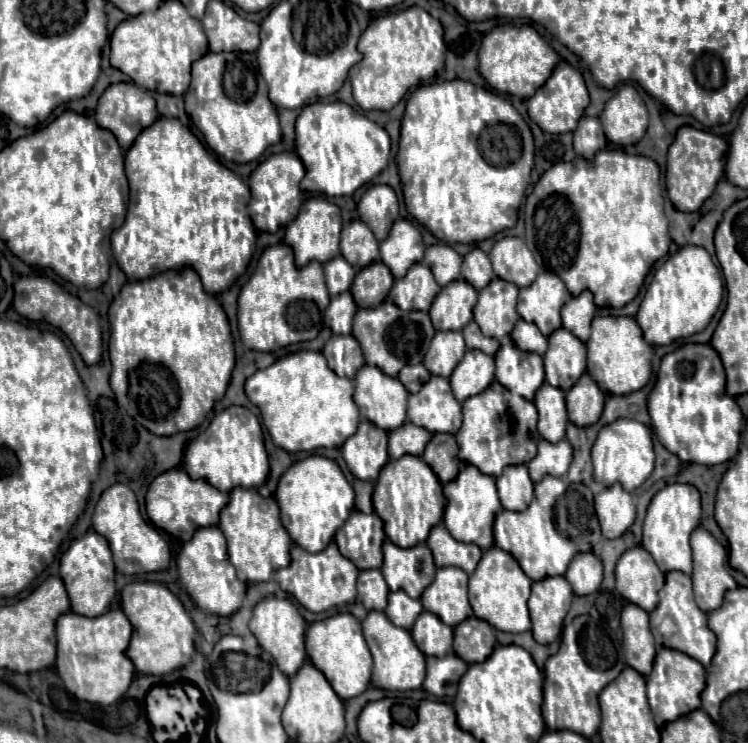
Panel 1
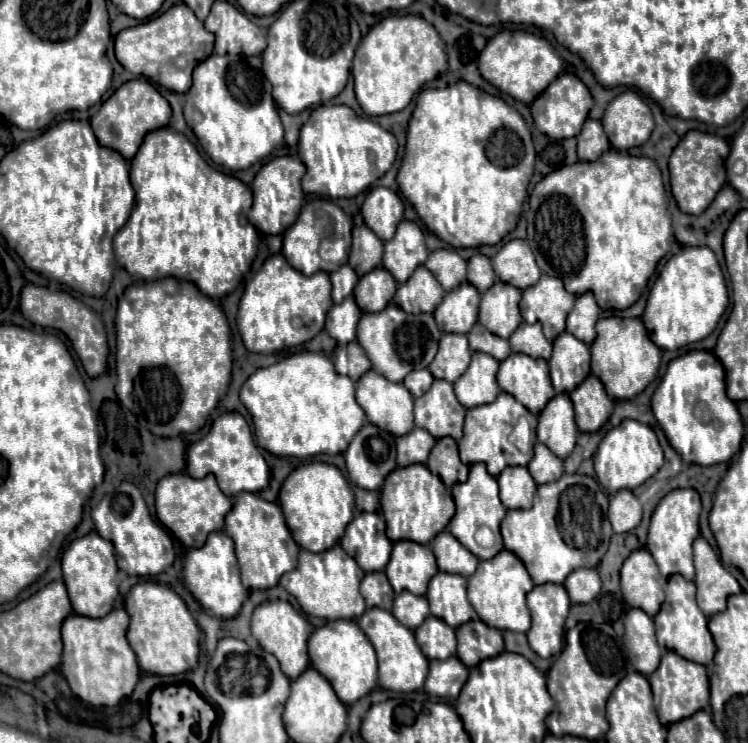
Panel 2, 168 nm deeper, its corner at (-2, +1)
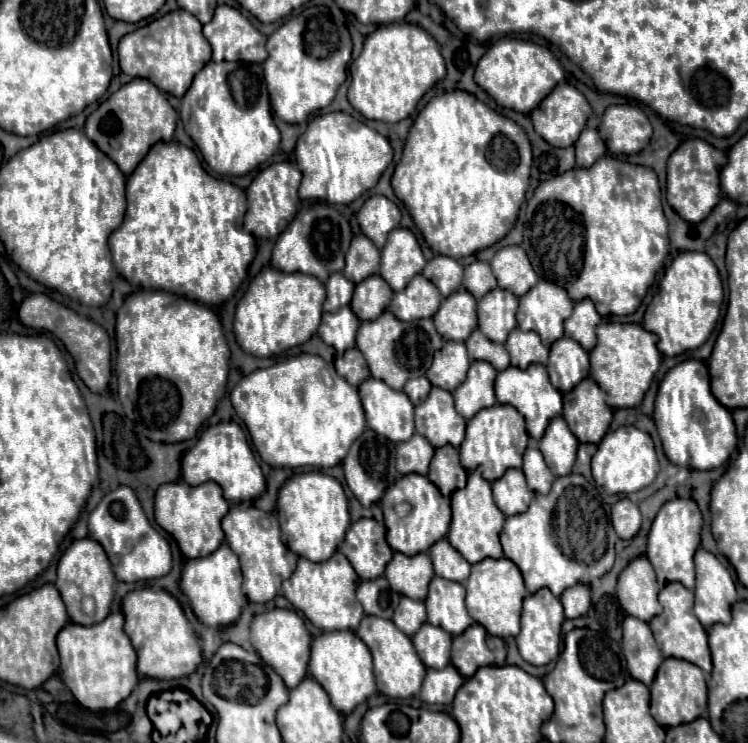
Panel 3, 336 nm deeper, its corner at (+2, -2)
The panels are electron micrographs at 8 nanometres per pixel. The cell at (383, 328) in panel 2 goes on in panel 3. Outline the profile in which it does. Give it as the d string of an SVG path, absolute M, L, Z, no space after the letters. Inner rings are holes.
M384 311L380 319L372 323L360 323L360 331L356 335L356 347L368 361L370 373L374 379L388 383L392 389L402 389L404 383L412 377L420 377L428 371L432 363L432 355L442 349L444 339L440 339L432 319L420 319L416 323L400 323L390 311Z

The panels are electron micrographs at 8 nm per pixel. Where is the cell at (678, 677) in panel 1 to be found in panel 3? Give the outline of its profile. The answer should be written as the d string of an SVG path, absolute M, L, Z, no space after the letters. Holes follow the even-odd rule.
M664 659L652 687L652 717L656 719L658 725L662 727L676 727L682 723L690 723L692 719L706 717L708 715L708 705L706 705L706 679L700 667L680 661L680 659Z

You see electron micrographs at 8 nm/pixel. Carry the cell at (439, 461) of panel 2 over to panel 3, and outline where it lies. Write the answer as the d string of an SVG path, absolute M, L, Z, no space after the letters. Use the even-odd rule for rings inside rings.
M444 445L436 449L432 457L432 467L428 471L428 479L440 489L444 497L450 497L456 489L466 485L466 471L458 461L458 449L452 445Z

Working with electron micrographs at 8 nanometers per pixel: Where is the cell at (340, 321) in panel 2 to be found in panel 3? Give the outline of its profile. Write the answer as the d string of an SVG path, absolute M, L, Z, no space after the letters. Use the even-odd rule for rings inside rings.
M342 307L336 313L322 315L318 335L326 345L334 347L336 356L342 356L346 349L354 347L358 327L360 327L360 319L356 319L350 307Z

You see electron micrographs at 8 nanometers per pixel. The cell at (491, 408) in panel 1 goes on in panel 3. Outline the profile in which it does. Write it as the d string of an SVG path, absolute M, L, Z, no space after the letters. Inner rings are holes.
M492 405L478 411L466 427L466 439L460 447L460 463L466 471L482 469L484 479L496 481L506 469L522 467L522 451L526 449L528 437L524 429L524 417L512 405Z

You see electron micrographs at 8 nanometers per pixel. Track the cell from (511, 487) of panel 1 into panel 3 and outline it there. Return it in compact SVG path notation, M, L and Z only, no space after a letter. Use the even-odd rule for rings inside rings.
M520 469L506 471L504 477L492 483L494 503L504 515L518 515L524 513L532 501L532 491L526 485L524 473Z

